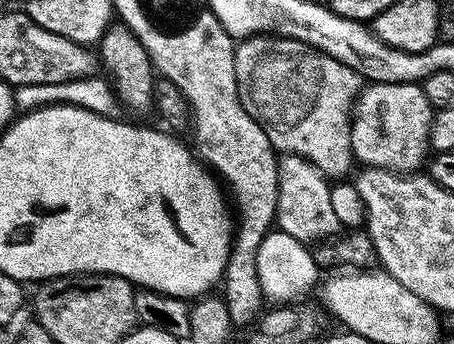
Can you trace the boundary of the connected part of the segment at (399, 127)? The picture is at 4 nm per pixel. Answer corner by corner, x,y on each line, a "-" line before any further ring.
377,83
366,84
366,89
360,90
355,101
355,108
351,114
351,145
353,156
362,166
371,169
390,169
398,175
409,175
426,164
430,156
429,132
431,131
435,106
430,103
420,84
405,83

